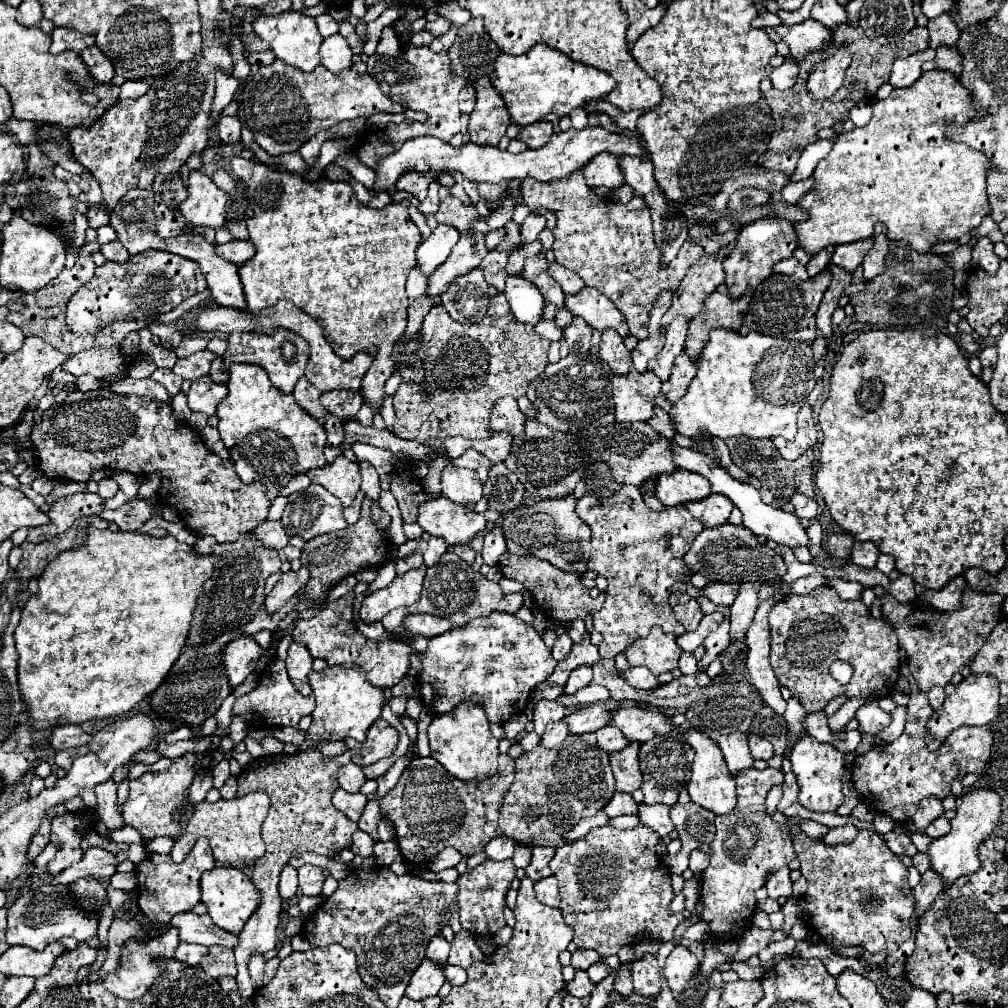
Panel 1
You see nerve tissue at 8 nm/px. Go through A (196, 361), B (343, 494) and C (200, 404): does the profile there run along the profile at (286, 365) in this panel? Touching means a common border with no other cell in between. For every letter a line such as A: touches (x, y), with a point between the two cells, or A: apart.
A: touches (211, 363)
B: apart
C: touches (214, 380)

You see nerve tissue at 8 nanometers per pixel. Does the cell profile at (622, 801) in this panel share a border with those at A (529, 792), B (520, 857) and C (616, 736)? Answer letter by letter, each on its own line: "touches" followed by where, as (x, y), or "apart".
A: touches (609, 801)
B: apart
C: apart

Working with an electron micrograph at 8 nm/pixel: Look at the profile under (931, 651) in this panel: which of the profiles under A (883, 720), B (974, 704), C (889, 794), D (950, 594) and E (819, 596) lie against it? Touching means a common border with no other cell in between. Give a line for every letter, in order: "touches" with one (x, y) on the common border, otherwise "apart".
A: apart
B: touches (941, 705)
C: touches (918, 686)
D: touches (947, 610)
E: touches (896, 635)

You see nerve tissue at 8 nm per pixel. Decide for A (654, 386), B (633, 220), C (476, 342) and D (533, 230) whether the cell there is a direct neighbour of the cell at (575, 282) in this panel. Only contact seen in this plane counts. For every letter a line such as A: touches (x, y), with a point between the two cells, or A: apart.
A: apart
B: touches (572, 271)
C: apart
D: apart

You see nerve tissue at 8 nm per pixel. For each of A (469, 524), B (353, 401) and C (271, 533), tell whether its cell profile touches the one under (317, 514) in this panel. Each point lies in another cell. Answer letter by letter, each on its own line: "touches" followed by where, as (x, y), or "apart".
A: apart
B: apart
C: touches (285, 528)

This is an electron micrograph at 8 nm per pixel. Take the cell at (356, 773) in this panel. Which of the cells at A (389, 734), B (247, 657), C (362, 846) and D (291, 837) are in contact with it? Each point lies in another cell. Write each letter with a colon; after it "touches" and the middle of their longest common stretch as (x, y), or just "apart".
A: touches (356, 763)
B: apart
C: apart
D: touches (337, 773)

